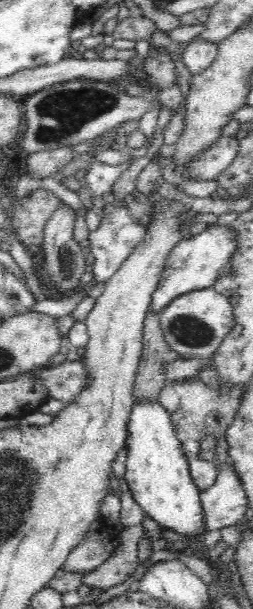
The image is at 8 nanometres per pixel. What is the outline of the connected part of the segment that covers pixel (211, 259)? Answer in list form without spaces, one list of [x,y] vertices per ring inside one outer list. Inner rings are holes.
[[[210,224],[198,235],[187,235],[173,251],[170,251],[170,256],[166,259],[158,288],[153,293],[150,311],[156,311],[160,315],[172,301],[186,295],[185,293],[212,287],[219,279],[220,271],[229,265],[237,242],[237,234],[230,228],[230,224]]]

